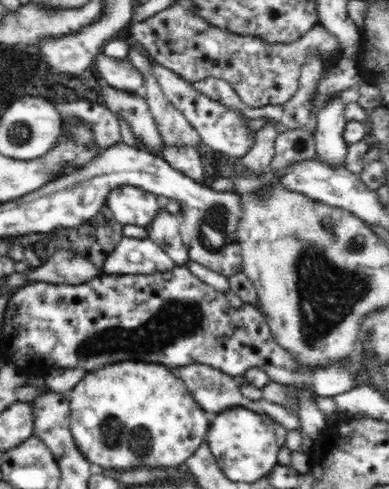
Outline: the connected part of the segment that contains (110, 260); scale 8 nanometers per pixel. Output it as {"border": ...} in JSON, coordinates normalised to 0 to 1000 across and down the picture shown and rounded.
{"border":[[[383,485],[321,487],[270,528],[262,558],[347,562],[429,554],[450,546],[445,528]]]}

